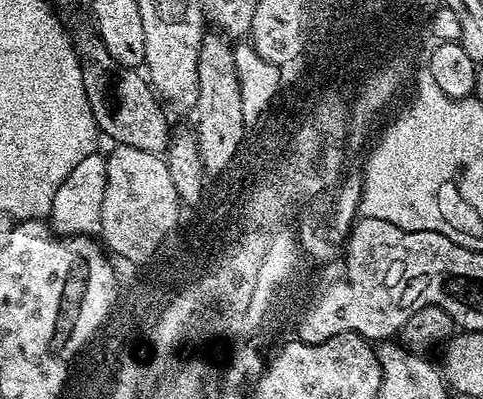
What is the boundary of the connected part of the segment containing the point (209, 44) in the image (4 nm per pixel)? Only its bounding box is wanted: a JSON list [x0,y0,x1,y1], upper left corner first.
[193,32,247,176]

